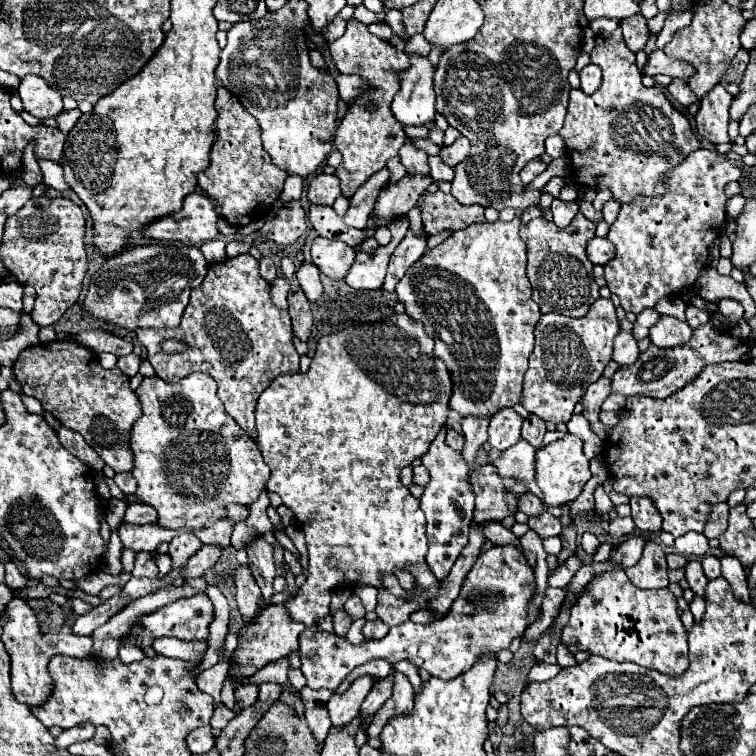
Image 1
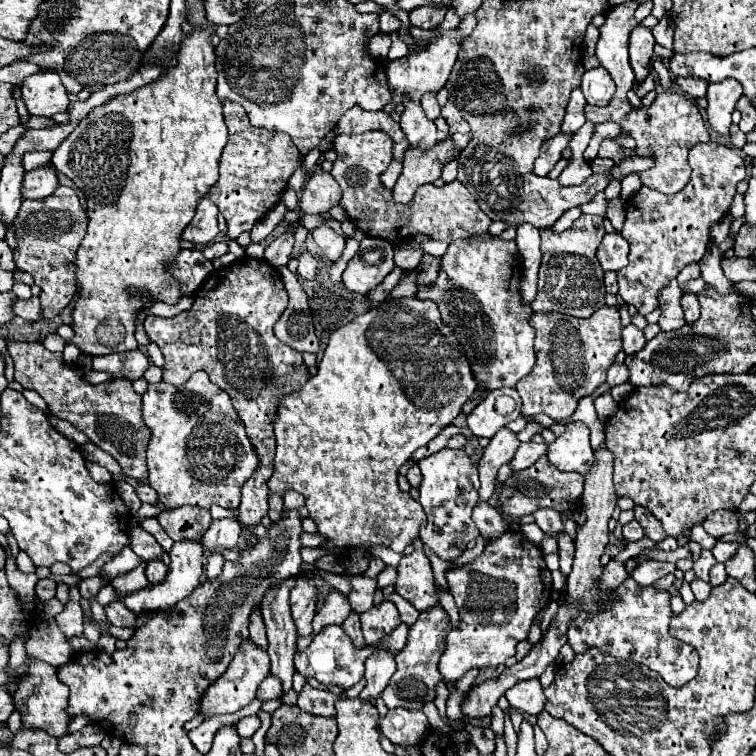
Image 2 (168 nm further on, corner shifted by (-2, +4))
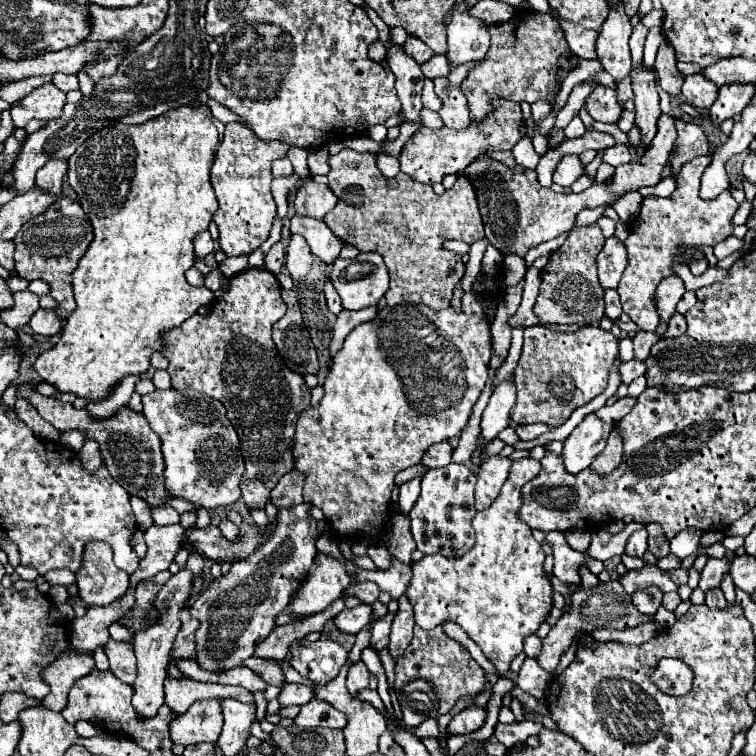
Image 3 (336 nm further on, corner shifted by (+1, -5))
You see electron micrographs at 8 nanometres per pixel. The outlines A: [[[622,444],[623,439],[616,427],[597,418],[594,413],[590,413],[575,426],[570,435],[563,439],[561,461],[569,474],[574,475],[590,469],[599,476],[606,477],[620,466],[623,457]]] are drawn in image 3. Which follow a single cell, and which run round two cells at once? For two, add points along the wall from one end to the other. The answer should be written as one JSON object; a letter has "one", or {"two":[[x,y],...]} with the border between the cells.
{"A":{"two":[[613,426],[609,431],[605,445],[600,453],[591,461],[589,468]]}}

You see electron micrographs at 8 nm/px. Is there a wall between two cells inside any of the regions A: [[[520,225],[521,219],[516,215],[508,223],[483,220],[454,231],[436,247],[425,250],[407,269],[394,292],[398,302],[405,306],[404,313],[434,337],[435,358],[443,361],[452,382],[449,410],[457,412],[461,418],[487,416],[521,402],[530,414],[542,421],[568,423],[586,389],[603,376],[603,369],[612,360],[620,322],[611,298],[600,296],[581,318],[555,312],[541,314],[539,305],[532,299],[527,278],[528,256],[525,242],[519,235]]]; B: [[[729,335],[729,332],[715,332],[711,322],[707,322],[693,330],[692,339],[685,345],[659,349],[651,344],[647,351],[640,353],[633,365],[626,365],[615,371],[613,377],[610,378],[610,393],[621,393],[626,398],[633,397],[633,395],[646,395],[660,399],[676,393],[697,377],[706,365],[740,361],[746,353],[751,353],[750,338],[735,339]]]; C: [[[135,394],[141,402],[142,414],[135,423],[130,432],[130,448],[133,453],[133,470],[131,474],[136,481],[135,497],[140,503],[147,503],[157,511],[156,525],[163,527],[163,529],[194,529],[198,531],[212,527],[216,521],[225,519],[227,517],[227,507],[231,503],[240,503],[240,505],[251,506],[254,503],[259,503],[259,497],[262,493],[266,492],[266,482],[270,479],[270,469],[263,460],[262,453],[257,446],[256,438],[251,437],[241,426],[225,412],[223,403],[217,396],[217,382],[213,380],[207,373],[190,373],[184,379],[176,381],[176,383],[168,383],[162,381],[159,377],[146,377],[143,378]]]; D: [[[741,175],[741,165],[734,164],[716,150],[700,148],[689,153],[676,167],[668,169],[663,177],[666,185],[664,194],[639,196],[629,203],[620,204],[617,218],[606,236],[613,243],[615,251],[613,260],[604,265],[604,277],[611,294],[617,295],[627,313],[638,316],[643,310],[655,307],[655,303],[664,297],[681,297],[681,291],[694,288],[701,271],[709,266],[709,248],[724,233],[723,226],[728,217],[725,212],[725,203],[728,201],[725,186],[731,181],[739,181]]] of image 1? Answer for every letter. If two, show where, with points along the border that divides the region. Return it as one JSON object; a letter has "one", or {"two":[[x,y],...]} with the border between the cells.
{"A":{"two":[[542,314],[534,325],[533,348],[527,359],[527,367],[521,385],[520,401]]},"B":"one","C":"one","D":"one"}

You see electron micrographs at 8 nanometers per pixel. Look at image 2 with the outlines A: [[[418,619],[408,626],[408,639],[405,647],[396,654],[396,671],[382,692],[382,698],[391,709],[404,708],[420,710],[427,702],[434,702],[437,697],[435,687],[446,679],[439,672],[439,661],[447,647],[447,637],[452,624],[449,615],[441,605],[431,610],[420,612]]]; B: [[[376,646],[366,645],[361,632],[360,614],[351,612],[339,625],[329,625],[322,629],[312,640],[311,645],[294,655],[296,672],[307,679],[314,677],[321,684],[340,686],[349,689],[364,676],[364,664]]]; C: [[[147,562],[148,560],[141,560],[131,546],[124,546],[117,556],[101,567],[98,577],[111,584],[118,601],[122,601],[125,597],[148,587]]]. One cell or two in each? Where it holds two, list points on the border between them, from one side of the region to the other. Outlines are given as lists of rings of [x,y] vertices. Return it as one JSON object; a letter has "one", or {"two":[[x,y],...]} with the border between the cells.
{"A":"one","B":{"two":[[339,626],[358,648],[366,645]]},"C":{"two":[[142,560],[130,570],[118,574],[109,583]]}}

